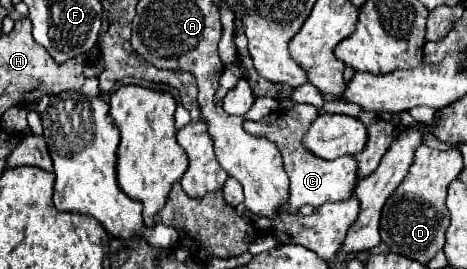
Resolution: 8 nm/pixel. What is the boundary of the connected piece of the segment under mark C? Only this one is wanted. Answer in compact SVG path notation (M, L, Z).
M294 105L292 109L276 109L270 115L266 115L260 121L244 121L244 131L252 133L256 137L264 137L272 141L284 159L284 169L290 177L290 199L288 199L288 211L298 211L302 205L320 207L330 201L342 201L348 199L354 191L354 185L358 181L358 167L356 159L352 155L338 157L334 161L324 161L312 155L310 151L304 151L302 147L302 135L308 131L312 121L316 119L318 109L312 105Z

